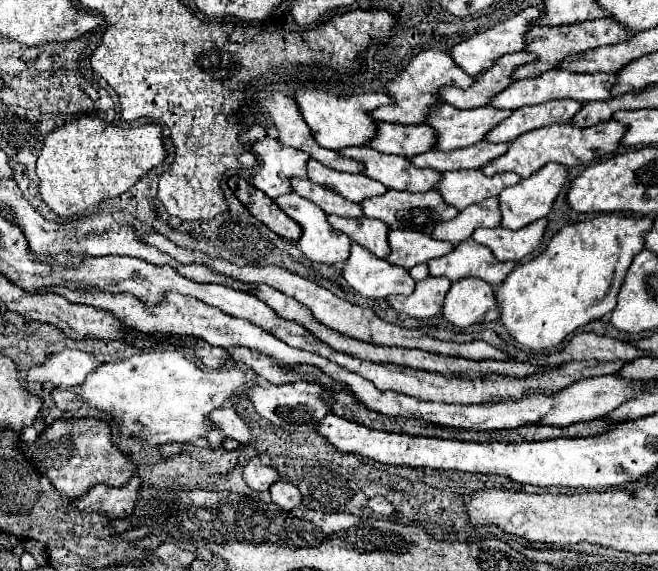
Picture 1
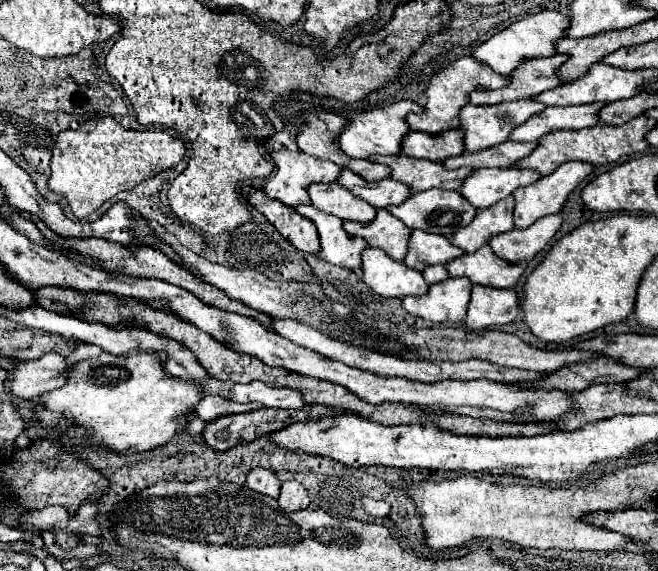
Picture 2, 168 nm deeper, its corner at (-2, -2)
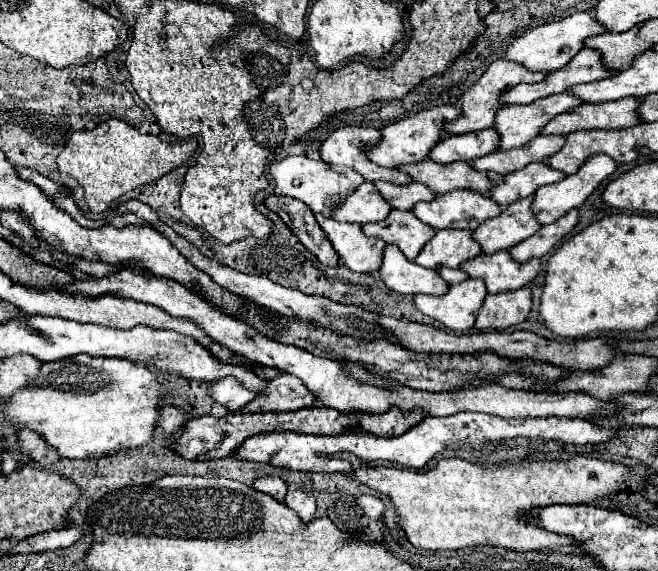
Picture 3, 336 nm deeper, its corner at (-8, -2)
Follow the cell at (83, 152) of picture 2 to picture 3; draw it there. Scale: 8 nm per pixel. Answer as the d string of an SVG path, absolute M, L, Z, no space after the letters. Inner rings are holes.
M108 120L94 130L74 132L60 154L60 172L70 174L86 192L90 212L104 212L122 194L144 186L182 166L198 148L196 138L180 144L168 144L158 136L140 134L122 120Z

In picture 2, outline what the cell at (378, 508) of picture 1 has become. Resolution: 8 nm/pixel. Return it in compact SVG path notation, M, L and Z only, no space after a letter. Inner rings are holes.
M362 498L362 504L364 504L364 510L370 516L376 516L376 518L384 518L390 512L390 504L382 502L382 500L378 502L378 500L372 500L372 498Z

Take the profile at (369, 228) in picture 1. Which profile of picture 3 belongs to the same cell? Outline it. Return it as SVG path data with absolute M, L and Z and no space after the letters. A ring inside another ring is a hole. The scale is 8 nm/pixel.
M392 210L386 220L364 224L362 230L366 236L382 238L386 244L396 244L408 260L414 260L424 244L436 234L436 230L428 228L428 224L420 222L412 212L402 210Z

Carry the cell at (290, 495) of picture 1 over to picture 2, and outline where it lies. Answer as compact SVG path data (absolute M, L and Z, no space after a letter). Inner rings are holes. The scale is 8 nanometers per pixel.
M290 480L290 482L284 482L284 484L282 484L282 492L280 492L278 504L280 504L280 508L282 508L284 512L296 512L296 510L308 508L310 500L308 500L306 488L304 488L300 482Z

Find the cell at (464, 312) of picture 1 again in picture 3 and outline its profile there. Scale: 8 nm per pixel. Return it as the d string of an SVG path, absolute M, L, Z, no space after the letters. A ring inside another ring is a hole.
M520 288L504 294L488 294L476 318L478 330L506 330L528 318L532 310L530 288Z

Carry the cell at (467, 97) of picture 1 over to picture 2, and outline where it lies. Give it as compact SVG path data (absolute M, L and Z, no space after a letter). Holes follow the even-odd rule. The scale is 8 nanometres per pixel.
M556 54L550 58L530 58L510 74L508 86L500 90L474 90L468 94L468 100L476 106L492 106L532 98L544 90L562 84L556 76L556 70L566 60L568 60L566 54Z

